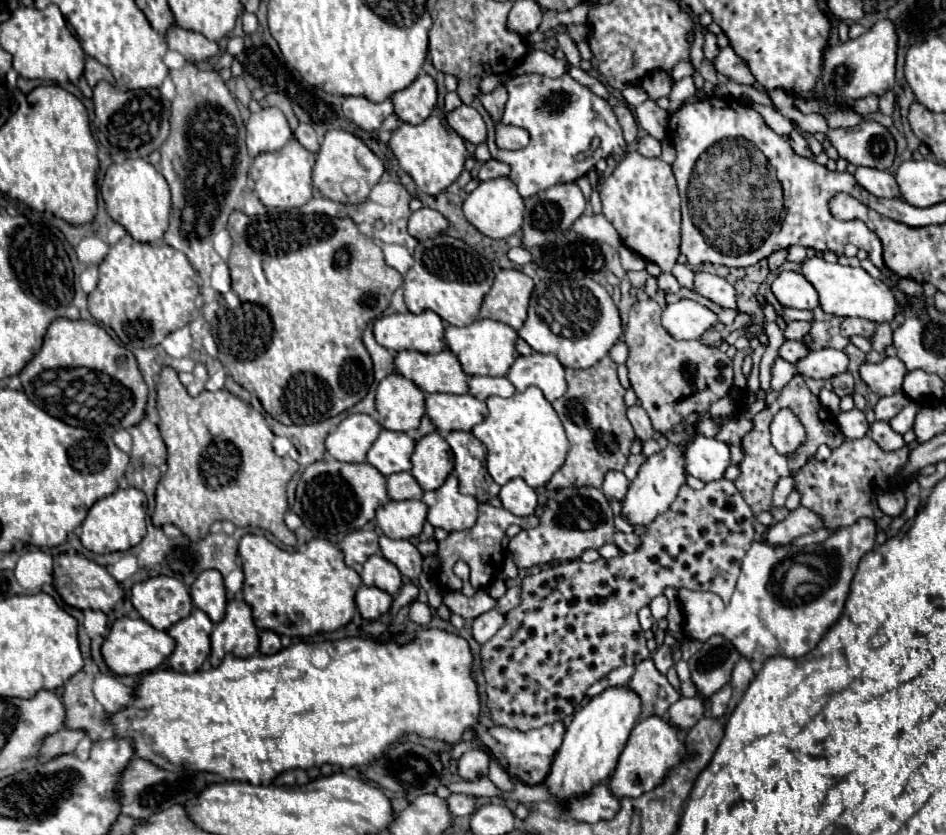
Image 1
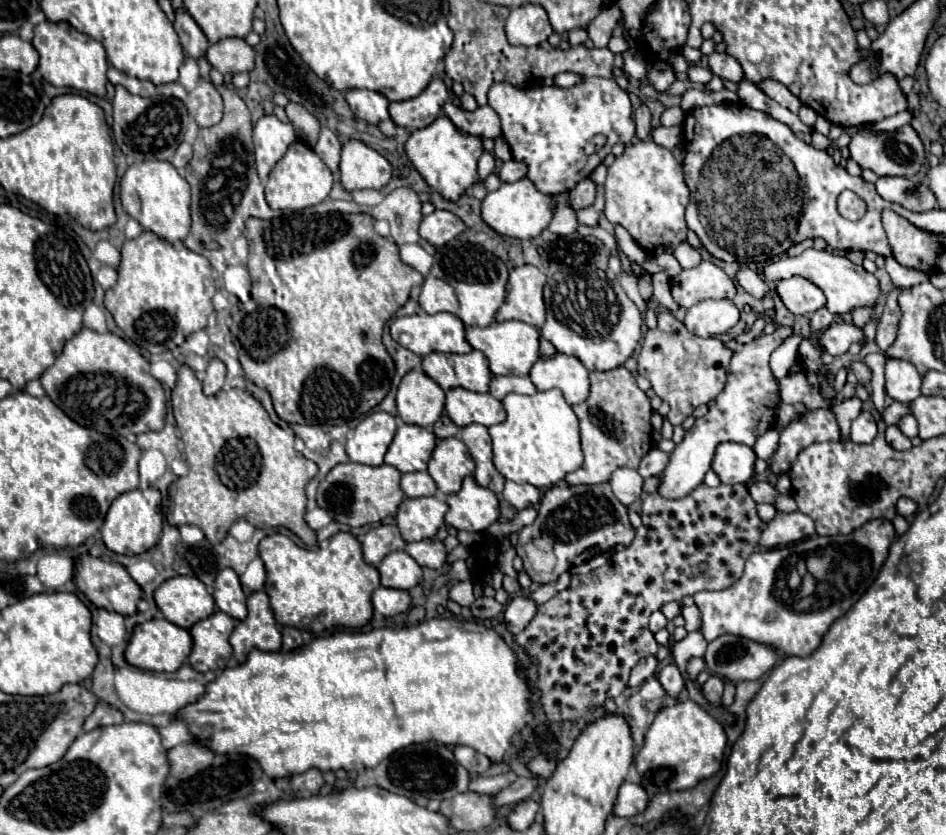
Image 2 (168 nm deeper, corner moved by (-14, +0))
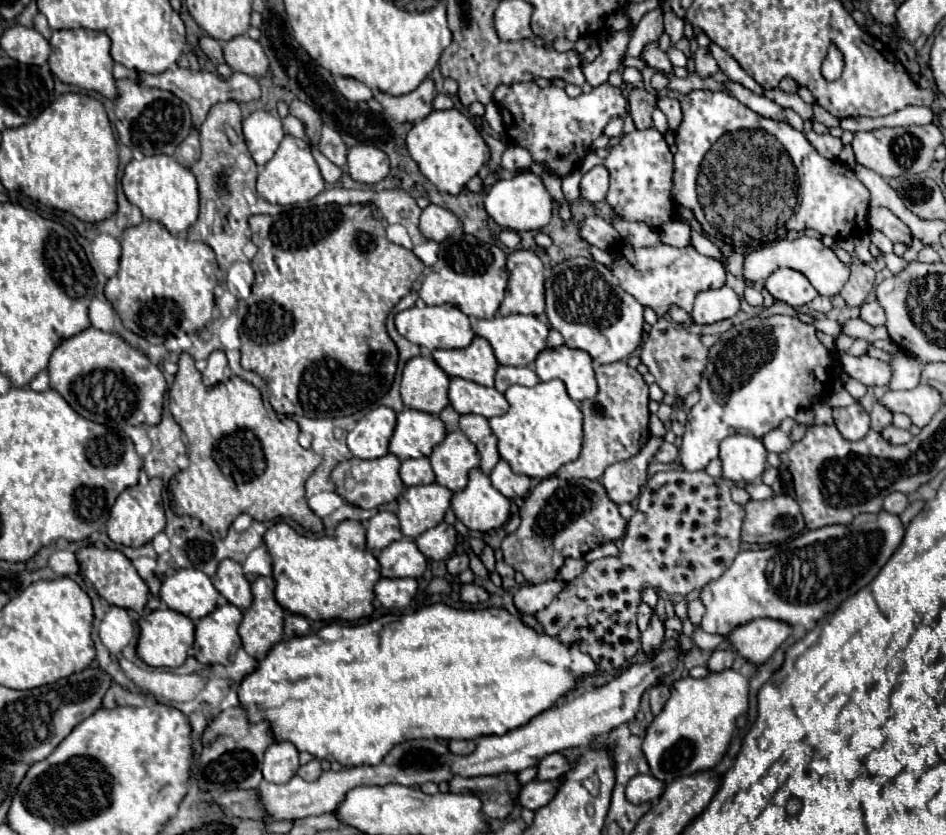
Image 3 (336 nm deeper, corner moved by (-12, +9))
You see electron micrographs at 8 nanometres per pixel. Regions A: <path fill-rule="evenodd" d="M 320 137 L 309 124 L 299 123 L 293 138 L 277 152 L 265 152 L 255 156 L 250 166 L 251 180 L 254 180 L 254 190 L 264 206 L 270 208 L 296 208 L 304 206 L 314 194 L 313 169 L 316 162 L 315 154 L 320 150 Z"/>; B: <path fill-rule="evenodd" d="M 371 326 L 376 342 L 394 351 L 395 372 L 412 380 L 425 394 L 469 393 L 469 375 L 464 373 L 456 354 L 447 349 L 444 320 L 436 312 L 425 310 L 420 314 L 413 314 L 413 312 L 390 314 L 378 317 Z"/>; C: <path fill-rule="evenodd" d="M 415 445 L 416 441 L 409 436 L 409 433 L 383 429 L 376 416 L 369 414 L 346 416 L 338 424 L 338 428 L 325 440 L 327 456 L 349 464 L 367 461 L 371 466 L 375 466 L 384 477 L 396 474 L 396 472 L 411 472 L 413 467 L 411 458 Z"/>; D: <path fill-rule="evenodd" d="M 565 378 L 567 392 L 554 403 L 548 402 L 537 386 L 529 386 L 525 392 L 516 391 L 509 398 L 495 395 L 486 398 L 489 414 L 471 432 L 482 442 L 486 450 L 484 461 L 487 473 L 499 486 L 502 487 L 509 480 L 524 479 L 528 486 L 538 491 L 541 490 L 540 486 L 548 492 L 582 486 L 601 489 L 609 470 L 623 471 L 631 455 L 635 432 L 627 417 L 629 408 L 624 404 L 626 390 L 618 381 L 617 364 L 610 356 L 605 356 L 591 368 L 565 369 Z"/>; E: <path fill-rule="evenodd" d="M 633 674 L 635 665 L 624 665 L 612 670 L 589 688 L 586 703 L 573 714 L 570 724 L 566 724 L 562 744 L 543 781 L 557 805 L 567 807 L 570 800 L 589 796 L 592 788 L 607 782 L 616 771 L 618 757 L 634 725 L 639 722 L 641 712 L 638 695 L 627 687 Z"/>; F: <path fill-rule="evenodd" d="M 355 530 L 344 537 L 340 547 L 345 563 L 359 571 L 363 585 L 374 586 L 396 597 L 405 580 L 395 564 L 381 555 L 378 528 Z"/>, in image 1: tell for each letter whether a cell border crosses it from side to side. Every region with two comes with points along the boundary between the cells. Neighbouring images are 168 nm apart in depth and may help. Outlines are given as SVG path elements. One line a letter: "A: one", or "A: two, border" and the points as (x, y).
A: two, border (293, 138), (304, 147), (314, 154)
B: two, border (446, 349), (435, 353), (402, 349), (395, 353)
C: two, border (382, 428), (366, 452), (367, 460)
D: two, border (552, 403), (551, 406), (563, 426), (568, 450), (563, 464), (551, 476), (546, 488)
E: two, border (626, 686), (608, 687), (604, 691), (588, 698)
F: two, border (380, 554), (374, 553), (361, 566), (360, 571)

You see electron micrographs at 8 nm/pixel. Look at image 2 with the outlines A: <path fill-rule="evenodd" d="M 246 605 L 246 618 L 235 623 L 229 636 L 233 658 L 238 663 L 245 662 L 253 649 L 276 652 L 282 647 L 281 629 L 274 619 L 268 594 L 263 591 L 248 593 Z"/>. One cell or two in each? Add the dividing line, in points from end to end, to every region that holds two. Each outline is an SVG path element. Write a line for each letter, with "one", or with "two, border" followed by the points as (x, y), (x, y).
A: one

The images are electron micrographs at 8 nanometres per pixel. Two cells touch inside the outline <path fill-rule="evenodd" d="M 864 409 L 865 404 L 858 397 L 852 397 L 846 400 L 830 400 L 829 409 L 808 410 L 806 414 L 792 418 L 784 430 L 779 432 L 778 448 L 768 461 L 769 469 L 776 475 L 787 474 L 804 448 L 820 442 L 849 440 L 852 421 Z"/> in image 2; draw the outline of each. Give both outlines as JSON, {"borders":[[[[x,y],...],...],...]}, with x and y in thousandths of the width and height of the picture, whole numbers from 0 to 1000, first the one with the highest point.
{"borders":[[[[907,475],[894,479],[877,479],[876,490],[882,495],[883,504],[888,511],[889,523],[887,528],[897,527],[901,504],[913,492],[914,484]]],[[[877,490],[854,491],[835,503],[823,517],[823,532],[812,552],[812,559],[820,569],[832,568],[844,544],[867,529],[887,528],[888,511]]]]}

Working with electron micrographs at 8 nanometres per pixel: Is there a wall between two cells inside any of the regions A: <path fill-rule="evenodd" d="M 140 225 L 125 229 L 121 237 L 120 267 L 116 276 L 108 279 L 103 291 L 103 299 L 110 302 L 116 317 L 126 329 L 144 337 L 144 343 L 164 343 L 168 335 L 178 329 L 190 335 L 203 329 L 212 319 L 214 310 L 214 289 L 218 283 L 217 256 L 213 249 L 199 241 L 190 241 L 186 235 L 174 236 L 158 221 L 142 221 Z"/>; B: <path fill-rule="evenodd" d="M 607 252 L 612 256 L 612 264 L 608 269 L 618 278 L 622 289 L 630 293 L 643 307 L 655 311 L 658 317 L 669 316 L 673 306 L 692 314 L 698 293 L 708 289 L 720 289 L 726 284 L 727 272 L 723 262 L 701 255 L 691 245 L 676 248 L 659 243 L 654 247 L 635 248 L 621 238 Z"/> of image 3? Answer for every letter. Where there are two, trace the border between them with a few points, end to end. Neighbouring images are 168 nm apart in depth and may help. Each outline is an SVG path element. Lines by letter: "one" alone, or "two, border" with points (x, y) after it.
A: one
B: one

